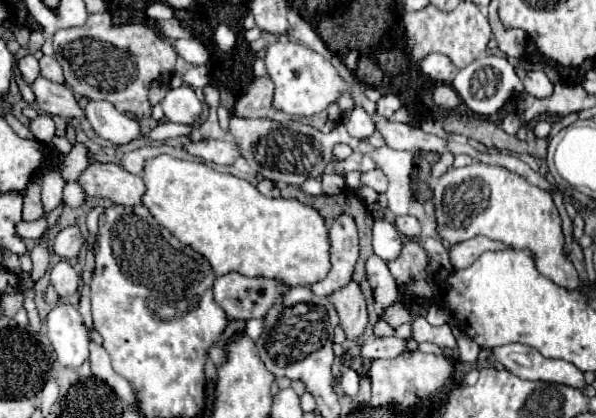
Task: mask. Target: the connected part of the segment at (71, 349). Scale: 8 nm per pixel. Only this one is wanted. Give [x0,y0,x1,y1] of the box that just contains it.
[47,305,89,367]

